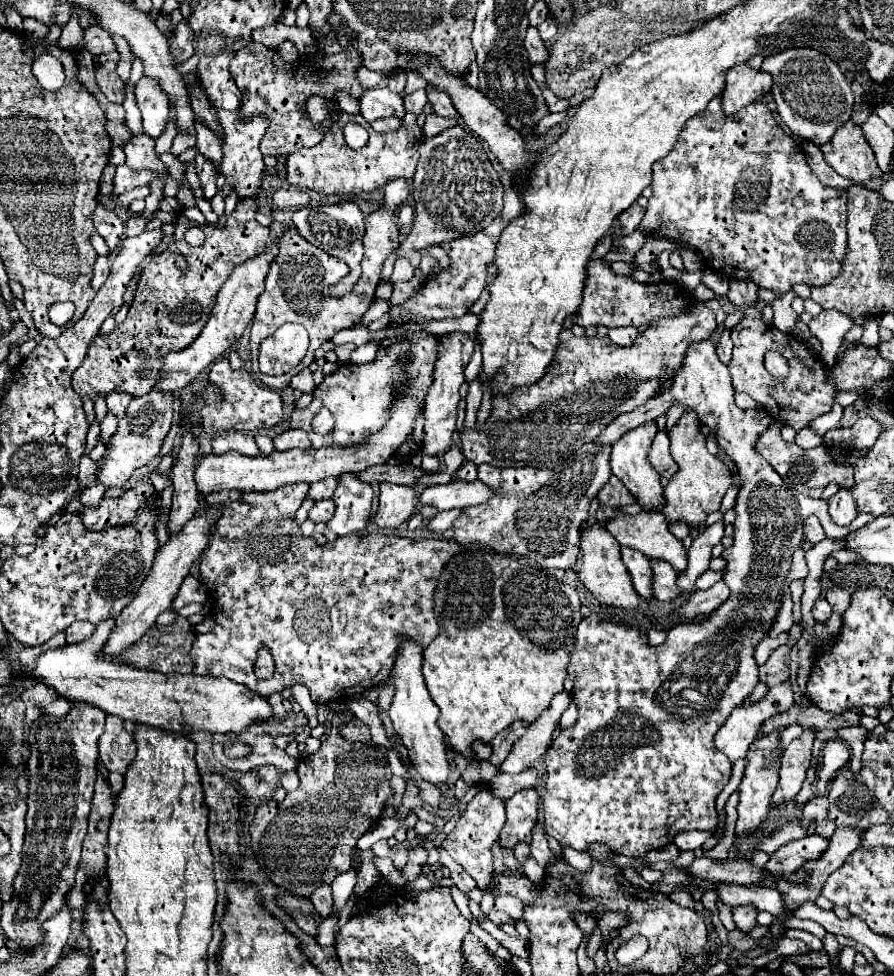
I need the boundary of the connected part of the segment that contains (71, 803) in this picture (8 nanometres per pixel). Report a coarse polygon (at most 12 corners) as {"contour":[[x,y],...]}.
{"contour":[[104,711],[40,715],[2,929],[34,947],[74,887]]}

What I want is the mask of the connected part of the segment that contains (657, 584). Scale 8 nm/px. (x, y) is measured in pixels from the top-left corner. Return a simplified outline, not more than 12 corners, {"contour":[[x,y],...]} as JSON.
{"contour":[[652,559],[654,597],[674,601],[682,591],[670,563]]}

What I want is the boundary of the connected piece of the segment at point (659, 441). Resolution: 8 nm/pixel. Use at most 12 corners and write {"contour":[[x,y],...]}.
{"contour":[[656,433],[650,463],[670,479],[678,465],[670,455],[666,433]]}

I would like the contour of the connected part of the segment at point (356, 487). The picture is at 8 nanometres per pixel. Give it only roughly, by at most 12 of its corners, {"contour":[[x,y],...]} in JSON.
{"contour":[[340,477],[332,495],[338,537],[366,535],[372,487]]}

